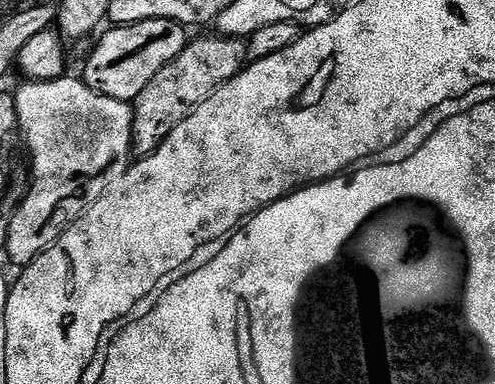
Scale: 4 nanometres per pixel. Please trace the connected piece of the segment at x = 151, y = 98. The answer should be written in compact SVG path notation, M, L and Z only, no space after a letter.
M194 37L157 73L151 84L139 92L139 96L131 104L133 108L133 154L148 156L159 149L167 140L167 136L182 124L188 123L189 117L197 113L216 90L223 84L232 82L239 71L245 69L249 62L249 47L244 38Z

